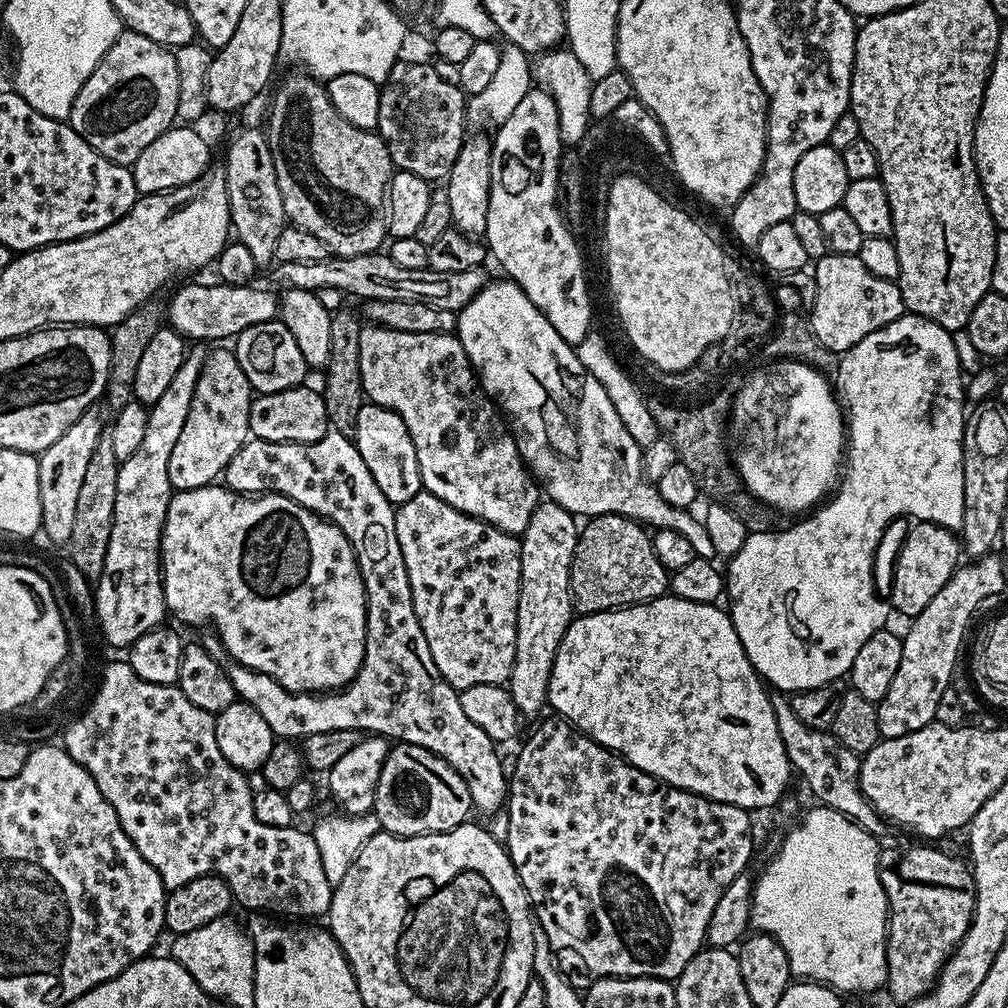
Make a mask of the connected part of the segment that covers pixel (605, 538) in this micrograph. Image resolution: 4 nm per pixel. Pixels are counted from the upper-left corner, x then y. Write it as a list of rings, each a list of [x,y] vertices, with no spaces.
[[[593,516],[579,529],[570,570],[572,606],[581,616],[656,600],[670,588],[670,573],[654,554],[652,536],[626,516]]]

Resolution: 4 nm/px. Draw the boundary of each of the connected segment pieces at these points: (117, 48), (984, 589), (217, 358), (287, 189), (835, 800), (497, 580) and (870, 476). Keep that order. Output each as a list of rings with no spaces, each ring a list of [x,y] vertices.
[[[121,31],[120,36],[106,50],[98,66],[86,78],[82,90],[78,90],[78,98],[74,98],[72,113],[68,115],[67,123],[72,125],[81,138],[88,143],[102,158],[115,164],[130,166],[158,138],[173,127],[176,120],[176,107],[178,106],[178,66],[176,57],[165,45],[146,38],[146,34]]]
[[[989,554],[961,563],[950,582],[934,594],[930,606],[909,623],[912,625],[908,633],[902,636],[904,645],[898,674],[894,674],[894,682],[890,682],[890,690],[886,690],[886,698],[876,704],[878,730],[883,739],[901,738],[935,721],[938,702],[942,702],[942,694],[950,690],[948,683],[956,672],[956,659],[968,632],[968,619],[987,596],[996,596],[1004,588],[1004,564],[999,558]]]
[[[228,346],[213,347],[216,349],[205,355],[202,374],[190,402],[190,414],[186,414],[186,426],[182,426],[182,434],[178,434],[174,450],[170,450],[168,477],[173,489],[181,492],[213,483],[250,438],[248,423],[254,390],[246,374],[242,374],[242,366],[238,366],[235,351],[224,347]]]
[[[299,71],[290,73],[280,85],[278,85],[279,83],[275,85],[275,88],[277,87],[276,93],[272,96],[272,109],[268,112],[268,124],[266,123],[270,154],[274,158],[274,174],[278,174],[278,190],[282,190],[284,215],[295,227],[314,234],[325,244],[329,253],[335,254],[337,257],[361,256],[364,252],[379,252],[388,236],[386,201],[388,198],[388,183],[391,182],[394,171],[394,165],[388,153],[388,145],[385,144],[379,131],[359,128],[348,122],[346,118],[342,118],[342,114],[338,114],[338,110],[334,108],[334,102],[330,102],[327,87],[307,71]]]
[[[784,694],[772,696],[772,705],[776,711],[778,734],[782,734],[782,742],[786,746],[788,759],[792,761],[793,769],[808,783],[808,788],[821,800],[825,809],[841,812],[851,820],[861,824],[866,831],[880,834],[886,828],[885,821],[870,806],[870,802],[860,792],[860,762],[861,757],[855,752],[846,750],[842,742],[833,736],[831,731],[823,732],[806,726],[800,721],[798,714],[794,714],[791,699]]]
[[[423,490],[396,508],[396,533],[398,534],[398,546],[402,546],[402,562],[406,562],[406,574],[410,578],[414,614],[418,614],[418,622],[422,626],[422,634],[426,634],[426,646],[430,646],[430,658],[434,658],[434,666],[438,666],[438,674],[442,674],[442,678],[447,684],[457,690],[487,684],[507,685],[508,675],[514,666],[514,646],[516,645],[516,615],[518,614],[518,590],[520,589],[519,539],[511,532],[498,530],[485,520],[468,516],[462,510],[442,502],[442,498]]]
[[[905,314],[899,316],[894,322],[874,330],[862,342],[858,342],[840,356],[840,375],[838,377],[840,388],[844,391],[843,403],[846,405],[846,432],[850,437],[850,447],[846,452],[846,472],[848,477],[840,489],[835,489],[836,497],[825,508],[817,507],[809,520],[788,528],[785,532],[773,530],[770,532],[749,532],[742,550],[738,550],[727,561],[726,567],[726,600],[732,603],[730,615],[734,622],[734,630],[738,630],[738,638],[748,655],[748,661],[773,689],[784,694],[810,690],[814,686],[828,684],[832,680],[847,677],[852,671],[854,658],[858,658],[858,650],[866,643],[866,638],[881,631],[888,620],[890,608],[876,597],[876,588],[872,585],[872,559],[876,556],[876,547],[884,536],[891,520],[899,516],[916,516],[917,521],[929,524],[941,524],[944,528],[959,530],[962,526],[964,513],[964,479],[962,478],[962,462],[964,461],[964,426],[966,423],[966,376],[961,371],[958,362],[958,351],[952,341],[952,333],[938,326],[933,320],[924,316]]]

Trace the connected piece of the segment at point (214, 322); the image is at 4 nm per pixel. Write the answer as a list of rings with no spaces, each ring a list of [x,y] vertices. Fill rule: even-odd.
[[[213,282],[213,284],[184,284],[172,296],[172,301],[166,304],[167,323],[182,337],[192,342],[224,342],[229,338],[235,338],[240,335],[242,330],[250,326],[258,326],[258,322],[270,322],[277,319],[278,316],[278,296],[274,291],[267,292],[264,288],[256,288],[252,284],[243,284],[242,286],[230,286]]]

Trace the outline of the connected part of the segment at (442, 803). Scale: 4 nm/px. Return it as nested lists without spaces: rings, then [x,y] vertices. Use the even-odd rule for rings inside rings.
[[[396,742],[389,747],[382,774],[378,774],[374,811],[385,832],[393,832],[396,836],[425,836],[431,832],[454,830],[469,819],[468,812],[473,811],[473,806],[466,782],[462,782],[460,775],[442,757],[435,756],[422,746]]]

